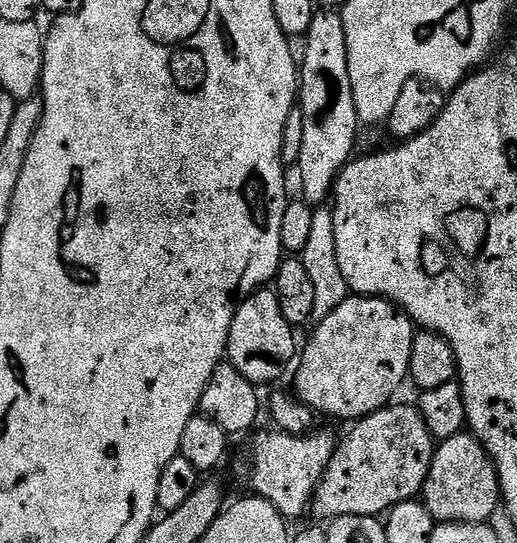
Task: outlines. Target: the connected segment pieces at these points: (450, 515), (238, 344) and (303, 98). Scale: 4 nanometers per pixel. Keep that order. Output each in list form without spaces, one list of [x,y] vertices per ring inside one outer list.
[[[465,430],[437,443],[422,502],[440,524],[487,524],[501,507],[496,463],[471,432]]]
[[[257,290],[251,296],[241,300],[234,314],[234,322],[228,335],[227,363],[242,374],[242,378],[251,384],[263,386],[272,384],[297,359],[298,344],[292,325],[282,318],[282,306],[278,302],[275,291]]]
[[[320,10],[315,13],[310,28],[303,36],[306,59],[298,65],[298,106],[302,110],[302,149],[296,171],[300,176],[301,197],[313,206],[323,205],[333,193],[341,169],[355,153],[356,136],[362,127],[355,109],[350,67],[347,61],[347,34],[344,17],[336,10]]]

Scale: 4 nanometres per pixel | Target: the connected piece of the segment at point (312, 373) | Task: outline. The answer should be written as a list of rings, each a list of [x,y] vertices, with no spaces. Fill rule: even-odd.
[[[352,294],[330,314],[319,317],[312,330],[312,337],[305,348],[303,345],[295,365],[296,399],[321,417],[329,416],[332,420],[352,420],[351,422],[359,422],[378,409],[389,407],[391,394],[404,380],[409,379],[410,350],[418,331],[412,319],[389,300],[382,300],[379,296]]]

